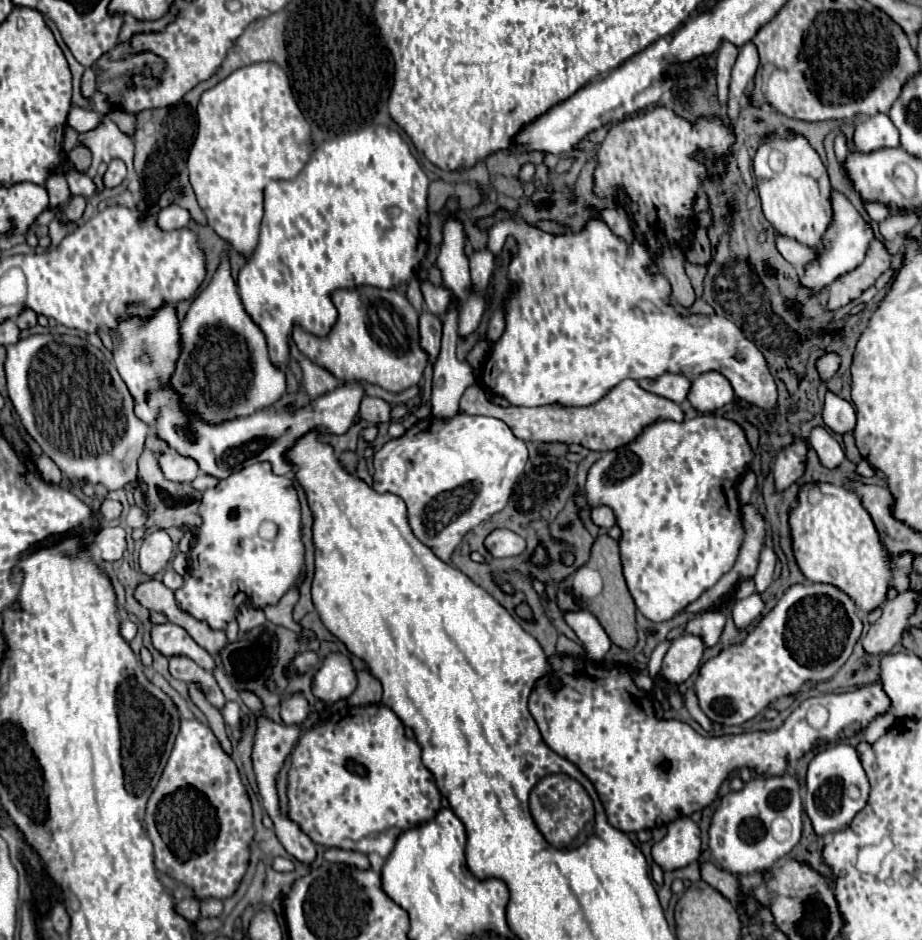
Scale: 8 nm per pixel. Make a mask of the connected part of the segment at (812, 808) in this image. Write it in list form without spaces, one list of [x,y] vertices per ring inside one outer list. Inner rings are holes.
[[[835,744],[831,748],[819,752],[809,762],[805,787],[805,811],[811,818],[815,834],[819,834],[819,836],[845,830],[851,824],[853,816],[865,806],[867,796],[869,796],[869,780],[861,766],[859,754],[855,748],[851,748],[847,744]],[[849,788],[857,788],[859,796],[851,798]]]

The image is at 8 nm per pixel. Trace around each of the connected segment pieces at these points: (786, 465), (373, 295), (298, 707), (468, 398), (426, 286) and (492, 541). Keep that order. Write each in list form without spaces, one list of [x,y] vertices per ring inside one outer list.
[[[801,440],[777,454],[775,466],[773,466],[777,492],[783,492],[785,488],[789,488],[805,472],[805,452],[807,452],[807,442]]]
[[[357,286],[349,290],[347,288],[335,290],[331,294],[331,300],[337,308],[337,322],[325,338],[309,334],[301,326],[293,326],[293,340],[301,354],[305,354],[317,366],[329,370],[337,380],[369,382],[389,392],[407,390],[421,380],[425,364],[427,364],[427,354],[423,354],[419,346],[419,316],[403,294],[399,294],[395,288],[383,290],[373,286]]]
[[[291,696],[281,702],[281,720],[283,724],[301,724],[309,716],[311,708],[303,696]]]
[[[623,380],[605,398],[585,408],[563,408],[563,406],[539,406],[539,408],[517,408],[497,406],[487,400],[483,390],[467,390],[461,396],[459,410],[465,414],[481,414],[503,420],[511,432],[523,442],[563,442],[581,444],[593,452],[609,452],[633,442],[649,424],[657,420],[683,422],[685,412],[679,404],[643,390],[635,380]]]
[[[419,280],[421,284],[421,292],[425,298],[425,304],[429,308],[429,312],[443,316],[447,312],[447,306],[451,302],[451,292],[445,286],[435,286],[429,280]]]
[[[497,528],[485,538],[485,548],[493,558],[507,558],[507,556],[519,556],[525,552],[525,540],[517,536],[511,530]]]

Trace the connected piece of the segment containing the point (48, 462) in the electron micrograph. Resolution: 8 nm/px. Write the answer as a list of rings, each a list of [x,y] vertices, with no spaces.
[[[51,459],[37,460],[35,464],[43,480],[53,484],[59,484],[61,482],[61,471]]]

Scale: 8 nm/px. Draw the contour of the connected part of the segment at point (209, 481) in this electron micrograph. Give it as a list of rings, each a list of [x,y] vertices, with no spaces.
[[[197,474],[197,478],[191,482],[191,486],[195,488],[195,490],[199,490],[199,492],[203,492],[203,490],[207,490],[207,488],[211,488],[211,486],[217,486],[217,478],[211,478],[211,476],[207,476],[207,474]]]

